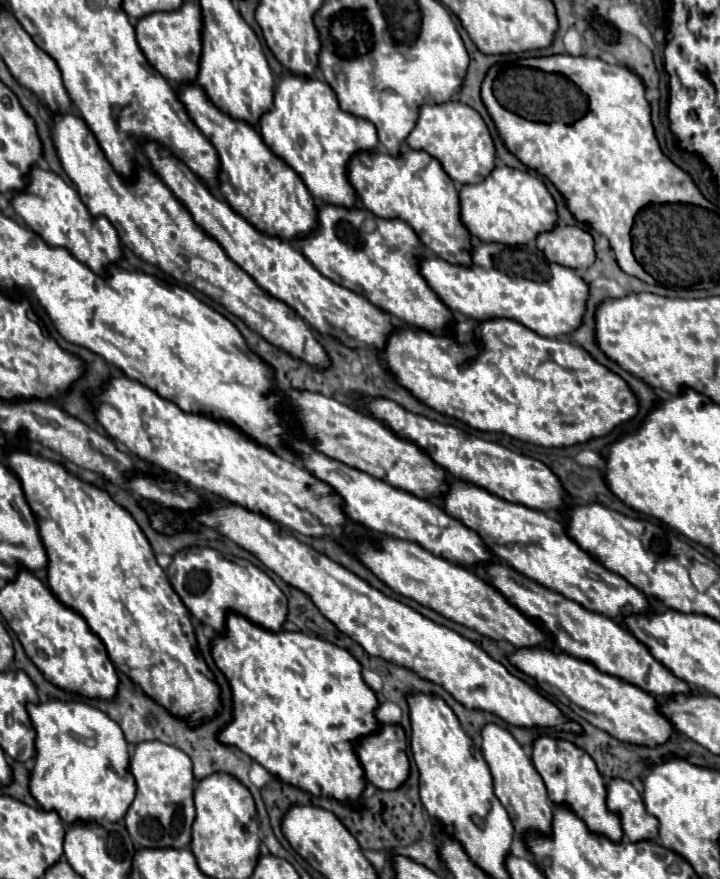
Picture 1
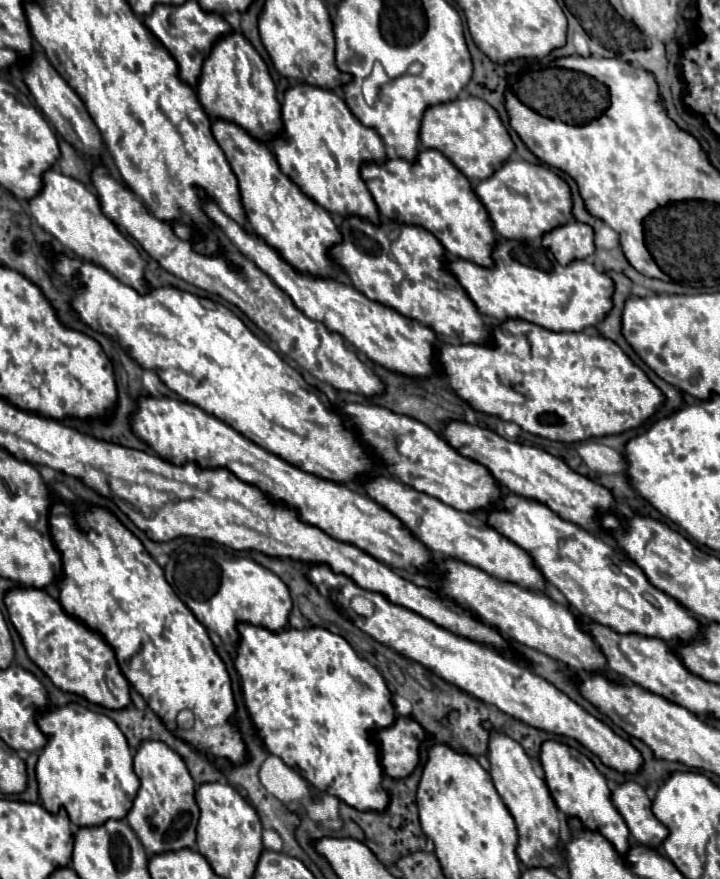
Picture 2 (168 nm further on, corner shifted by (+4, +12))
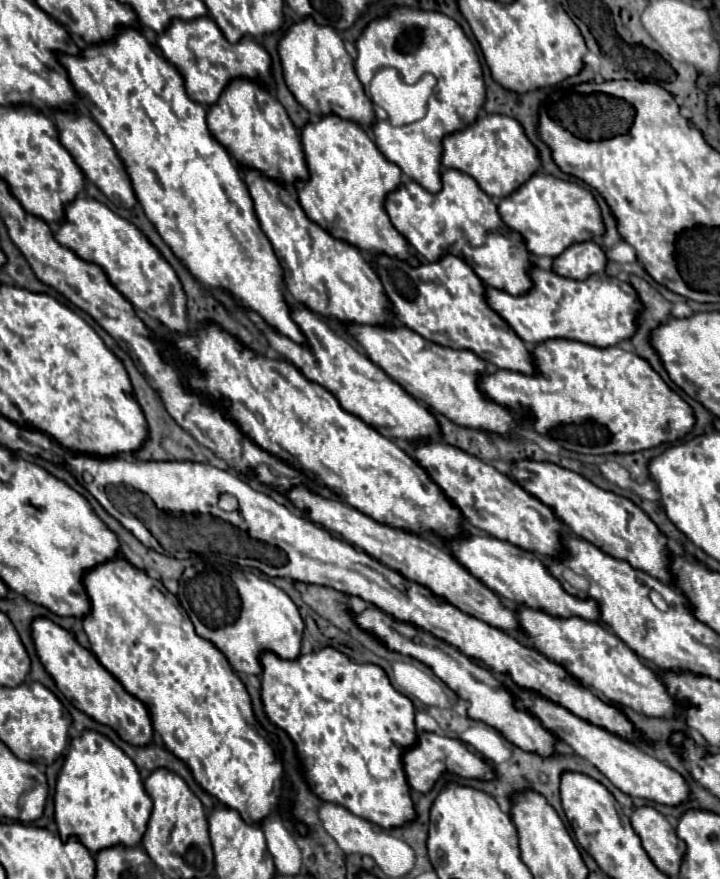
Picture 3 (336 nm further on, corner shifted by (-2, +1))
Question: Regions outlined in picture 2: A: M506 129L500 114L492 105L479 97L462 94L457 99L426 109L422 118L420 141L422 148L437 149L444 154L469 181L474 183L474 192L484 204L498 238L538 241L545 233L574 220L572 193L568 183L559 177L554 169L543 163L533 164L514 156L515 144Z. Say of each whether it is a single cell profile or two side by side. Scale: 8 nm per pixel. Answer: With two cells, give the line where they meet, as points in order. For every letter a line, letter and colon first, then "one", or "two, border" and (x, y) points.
A: two, border (514, 156), (509, 157), (490, 176), (474, 183)

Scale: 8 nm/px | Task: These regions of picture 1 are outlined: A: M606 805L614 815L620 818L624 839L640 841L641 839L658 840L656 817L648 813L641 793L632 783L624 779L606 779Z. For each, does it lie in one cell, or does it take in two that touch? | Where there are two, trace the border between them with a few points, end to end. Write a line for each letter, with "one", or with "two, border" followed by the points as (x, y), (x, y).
A: one

